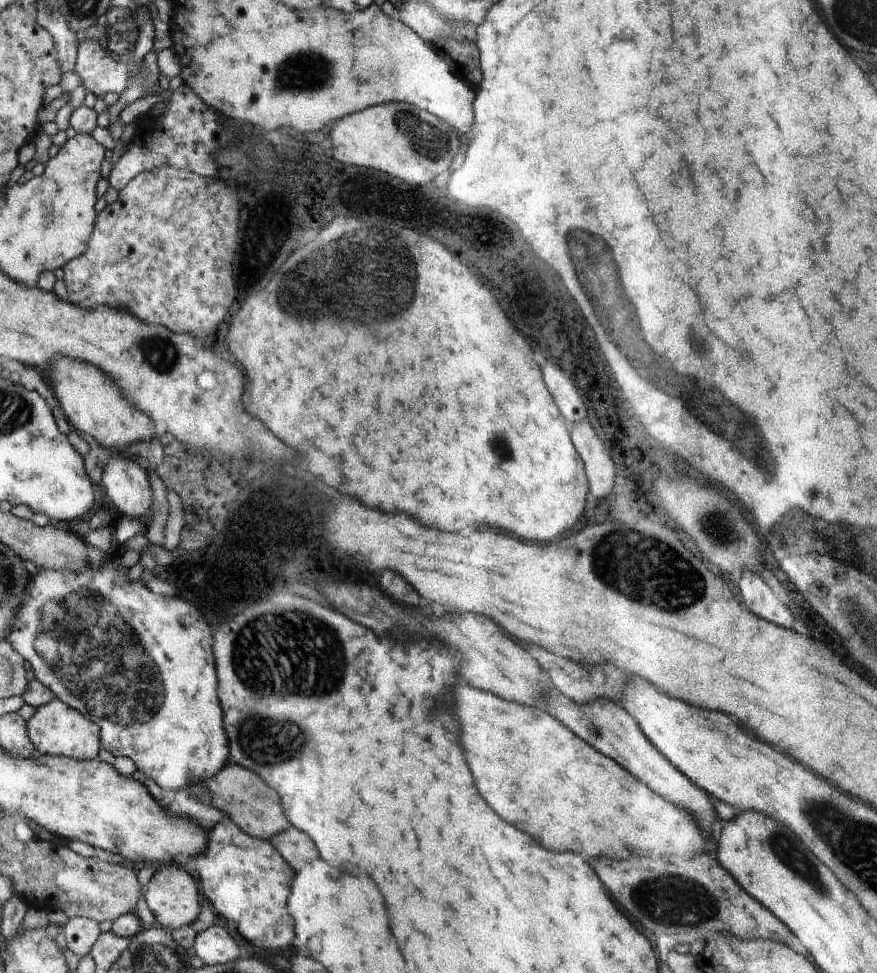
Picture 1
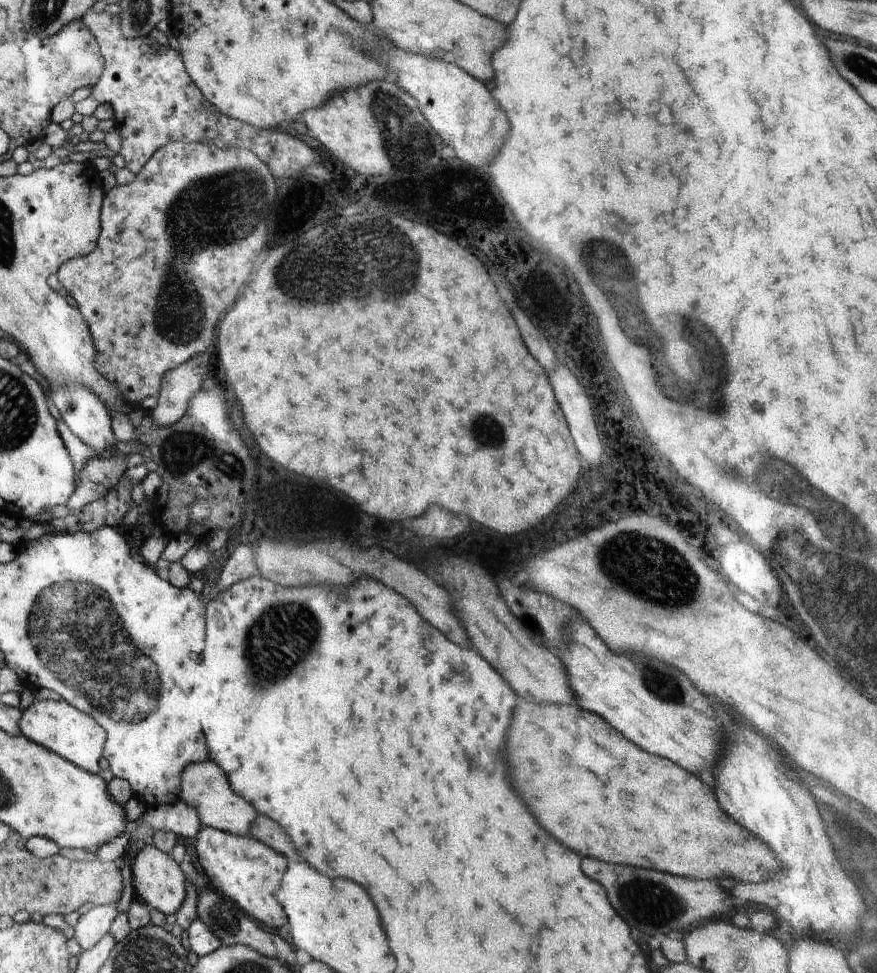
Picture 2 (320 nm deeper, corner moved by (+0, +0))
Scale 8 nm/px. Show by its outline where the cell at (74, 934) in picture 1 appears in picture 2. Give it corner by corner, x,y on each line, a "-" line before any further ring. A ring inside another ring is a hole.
117,902
109,905
96,905
86,914
80,915
78,922
73,926
75,938
81,946
82,952
90,950
98,941
109,932
112,921
118,914

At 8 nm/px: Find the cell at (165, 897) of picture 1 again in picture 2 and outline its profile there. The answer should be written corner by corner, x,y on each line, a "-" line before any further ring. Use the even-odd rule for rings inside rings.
146,844
143,849
137,852
131,866
131,878
133,890
136,890
136,894
146,904
150,904
152,908
156,908
162,914
166,916
168,914
174,914
182,906
182,902
184,902
186,896
186,876
176,861
172,859
171,855
167,855
165,852
158,850
158,847

